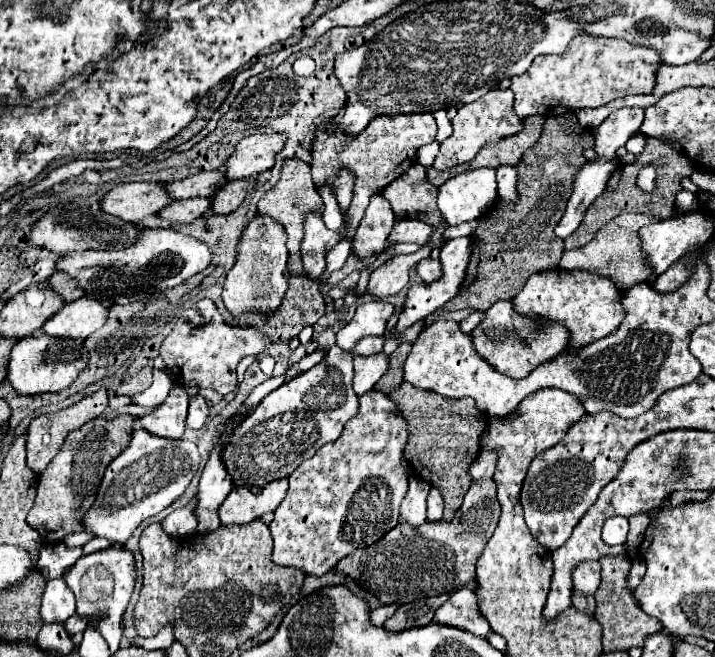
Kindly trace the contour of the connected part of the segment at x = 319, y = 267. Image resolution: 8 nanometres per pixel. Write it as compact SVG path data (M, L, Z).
M308 215L304 221L304 239L302 239L302 261L306 275L316 281L326 269L326 253L340 241L338 233L326 229L320 215Z

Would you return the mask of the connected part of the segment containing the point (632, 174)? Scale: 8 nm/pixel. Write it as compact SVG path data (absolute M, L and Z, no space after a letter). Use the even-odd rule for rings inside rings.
M648 139L644 151L636 157L636 161L632 165L620 165L612 177L608 179L608 185L604 189L604 193L590 205L590 209L586 211L580 227L574 231L574 235L564 239L564 251L572 251L576 247L582 247L586 243L592 241L594 233L606 225L610 219L622 215L622 213L650 213L650 215L658 215L658 217L670 217L674 213L674 201L678 191L682 191L680 181L686 175L694 173L694 165L688 161L688 157L672 147L668 147L666 143L658 141L658 139ZM646 165L654 165L656 167L656 187L652 193L644 193L638 185L636 185L636 177L640 173L642 167Z

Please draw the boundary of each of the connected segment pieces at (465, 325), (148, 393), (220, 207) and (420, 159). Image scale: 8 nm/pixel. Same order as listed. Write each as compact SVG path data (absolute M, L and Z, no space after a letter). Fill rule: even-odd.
M474 311L474 313L470 313L466 319L462 319L460 321L460 329L462 329L462 333L472 333L472 329L478 325L482 321L482 313L480 311Z
M154 369L154 383L146 391L132 395L130 401L132 405L160 405L168 397L170 387L172 387L172 379L164 371Z
M256 177L228 181L228 185L212 197L212 211L220 213L220 215L234 213L242 205L242 201L250 193L250 189L254 189L254 185L256 185Z
M434 140L432 143L422 146L417 151L417 162L425 167L431 166L439 152L440 144Z

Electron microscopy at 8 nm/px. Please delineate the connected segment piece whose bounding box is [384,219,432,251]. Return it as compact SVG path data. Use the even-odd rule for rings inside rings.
M404 219L394 225L388 236L388 245L386 245L384 251L392 249L398 243L418 243L418 245L426 245L430 233L432 233L430 225L422 225L420 221Z

